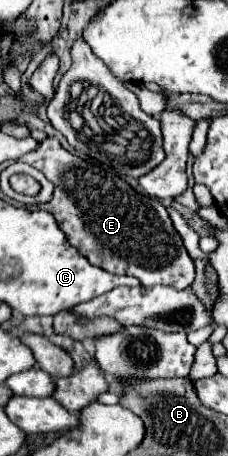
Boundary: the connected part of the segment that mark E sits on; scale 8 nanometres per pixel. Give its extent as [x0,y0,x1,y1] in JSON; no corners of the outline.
[20,138,194,290]

